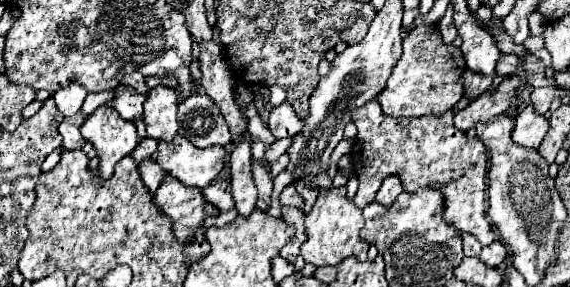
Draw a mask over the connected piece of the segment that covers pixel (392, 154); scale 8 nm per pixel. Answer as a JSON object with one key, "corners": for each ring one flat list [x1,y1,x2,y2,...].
{"corners":[[373,99,353,111,352,122,359,129,351,149,353,171,359,179,359,191,353,201,359,209,375,201,375,193,385,177,395,175,401,179,405,191,417,191,425,185,441,189,445,201,445,223,453,225,459,233,477,237,481,245,491,245,497,239,497,231,485,211,487,149,479,137,469,139,463,131,455,129,453,109,443,115,389,117,381,111,377,99]]}

